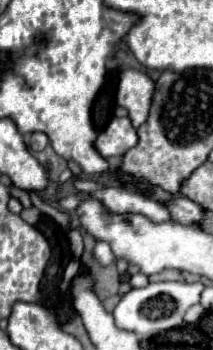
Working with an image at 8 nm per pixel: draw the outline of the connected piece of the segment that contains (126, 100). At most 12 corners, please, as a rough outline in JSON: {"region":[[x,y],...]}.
{"region":[[134,68],[120,72],[116,104],[136,128],[148,118],[154,82]]}

